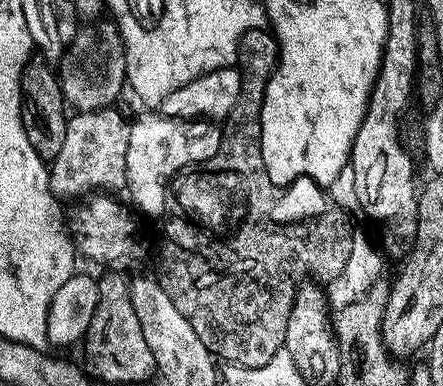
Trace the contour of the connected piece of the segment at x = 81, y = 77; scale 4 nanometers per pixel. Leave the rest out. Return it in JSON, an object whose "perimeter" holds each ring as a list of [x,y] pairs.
{"perimeter":[[[101,23],[97,32],[87,32],[81,30],[77,32],[74,42],[67,45],[64,55],[60,58],[58,65],[58,75],[60,78],[60,88],[64,91],[65,101],[69,105],[73,104],[76,112],[93,112],[98,108],[111,108],[117,103],[120,91],[126,88],[126,58],[124,57],[124,39],[120,37],[120,29],[115,23]]]}

